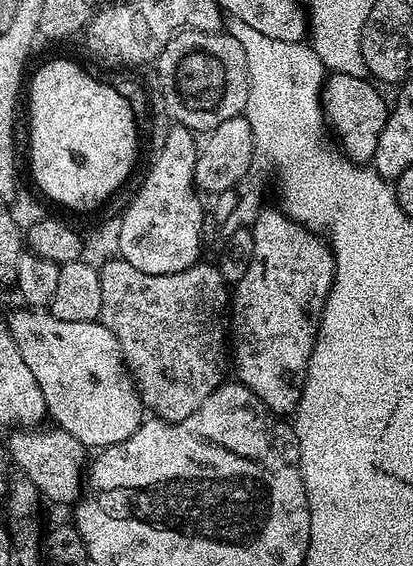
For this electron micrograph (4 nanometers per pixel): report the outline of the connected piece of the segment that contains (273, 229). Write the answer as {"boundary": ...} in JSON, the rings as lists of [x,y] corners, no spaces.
{"boundary":[[[280,208],[262,209],[251,227],[253,251],[247,273],[231,290],[231,362],[237,366],[236,381],[242,382],[262,404],[278,416],[289,416],[296,411],[309,357],[317,339],[317,326],[327,296],[333,287],[333,251],[319,234],[291,220]]]}

